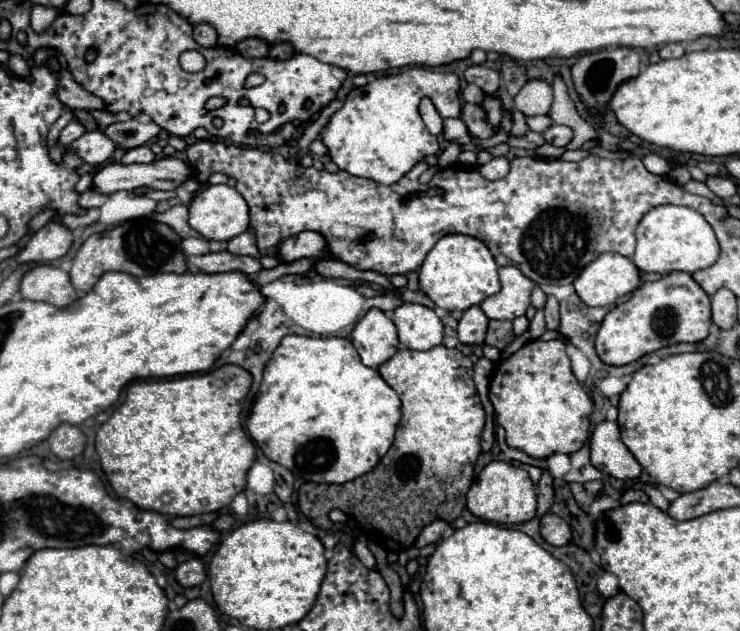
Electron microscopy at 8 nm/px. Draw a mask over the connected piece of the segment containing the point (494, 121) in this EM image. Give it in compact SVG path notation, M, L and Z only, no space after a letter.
M485 94L483 102L481 102L481 108L485 110L485 120L497 130L501 126L501 100L499 96L495 94Z

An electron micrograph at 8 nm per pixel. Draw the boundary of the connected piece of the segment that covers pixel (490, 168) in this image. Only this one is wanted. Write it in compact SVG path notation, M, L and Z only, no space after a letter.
M493 158L491 162L479 166L479 174L487 180L499 180L507 176L507 172L509 172L509 160L505 158Z

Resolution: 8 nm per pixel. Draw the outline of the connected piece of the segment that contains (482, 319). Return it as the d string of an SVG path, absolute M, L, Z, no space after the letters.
M471 306L459 318L459 328L457 328L459 342L463 342L463 344L483 344L487 324L489 324L489 318L483 314L483 310L479 306Z

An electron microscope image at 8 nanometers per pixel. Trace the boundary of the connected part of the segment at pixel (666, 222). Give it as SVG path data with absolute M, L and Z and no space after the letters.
M673 204L655 206L643 216L643 220L635 230L635 236L637 236L637 250L631 256L631 260L641 272L669 274L679 270L693 274L697 270L709 268L719 258L719 244L713 228L705 222L705 218L699 212L687 206L673 206Z

